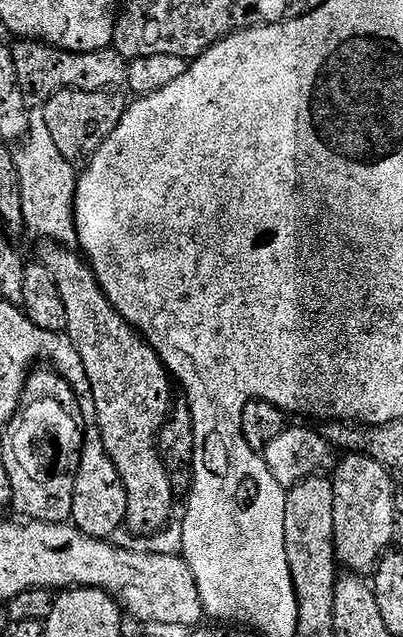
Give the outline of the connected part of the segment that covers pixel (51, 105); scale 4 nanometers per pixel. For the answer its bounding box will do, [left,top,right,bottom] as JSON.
[41,88,129,162]

